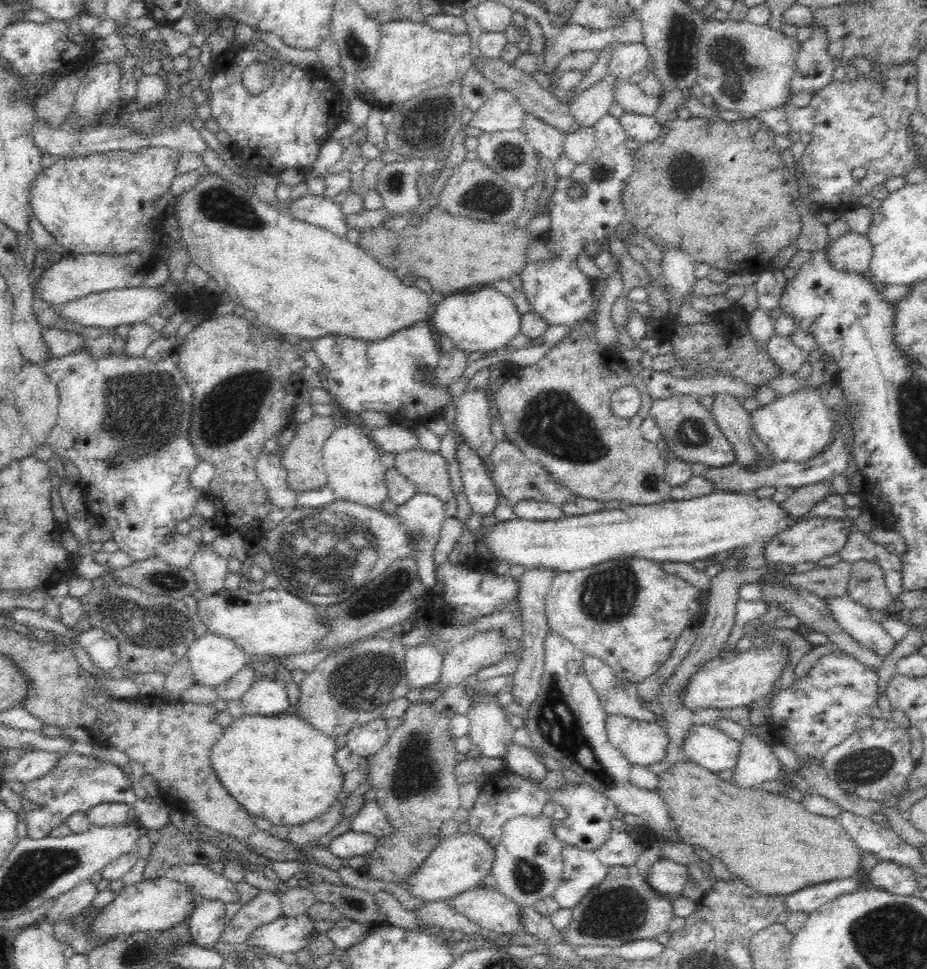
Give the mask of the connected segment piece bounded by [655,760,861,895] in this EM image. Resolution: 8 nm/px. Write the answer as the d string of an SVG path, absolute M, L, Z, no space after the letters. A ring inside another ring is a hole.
M688 760L675 762L664 772L657 774L655 790L662 797L671 823L684 843L700 846L756 892L764 895L790 895L816 882L830 882L838 878L850 878L861 868L861 852L840 821L804 809L804 805L784 795L748 788L720 779L712 772Z

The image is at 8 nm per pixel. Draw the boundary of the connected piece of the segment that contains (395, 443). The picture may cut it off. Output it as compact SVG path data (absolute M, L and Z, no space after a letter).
M393 422L382 428L368 429L365 432L382 453L401 453L412 449L420 448L419 437L415 434L414 428Z

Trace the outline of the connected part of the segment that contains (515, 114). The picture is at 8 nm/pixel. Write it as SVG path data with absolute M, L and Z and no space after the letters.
M496 88L494 94L486 99L486 102L474 112L473 118L467 122L471 129L475 128L483 132L502 132L505 130L518 130L521 128L525 112L519 100L507 90Z

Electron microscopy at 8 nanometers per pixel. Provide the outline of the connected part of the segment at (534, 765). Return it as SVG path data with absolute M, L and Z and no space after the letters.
M510 740L506 746L506 756L504 762L507 769L529 780L543 781L546 778L546 772L549 768L523 745L518 745Z

